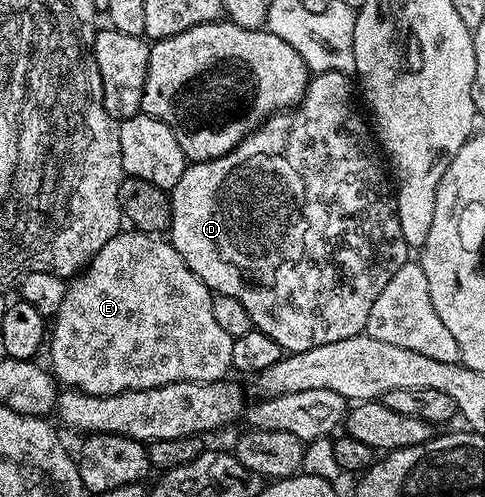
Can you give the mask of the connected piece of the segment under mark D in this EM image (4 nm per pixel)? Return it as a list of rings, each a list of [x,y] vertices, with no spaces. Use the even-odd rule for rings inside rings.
[[[335,70],[314,74],[308,80],[302,102],[295,108],[284,109],[267,118],[243,142],[233,147],[233,151],[217,159],[188,164],[181,179],[177,179],[177,183],[169,190],[171,199],[169,240],[177,255],[185,259],[189,271],[193,271],[193,275],[204,281],[212,294],[237,299],[237,303],[241,303],[241,307],[249,311],[252,326],[269,335],[269,339],[273,339],[273,343],[277,343],[288,354],[309,351],[325,343],[337,343],[337,339],[360,336],[366,330],[373,299],[381,295],[385,283],[389,283],[389,279],[393,279],[393,275],[397,275],[397,271],[409,259],[405,235],[401,235],[401,219],[397,219],[393,185],[384,162],[383,165],[379,162],[380,154],[377,152],[377,141],[372,130],[369,125],[367,130],[362,115],[355,110],[354,101],[357,101],[357,97],[356,94],[355,97],[351,94],[351,85],[353,89],[353,81],[348,74]]]

